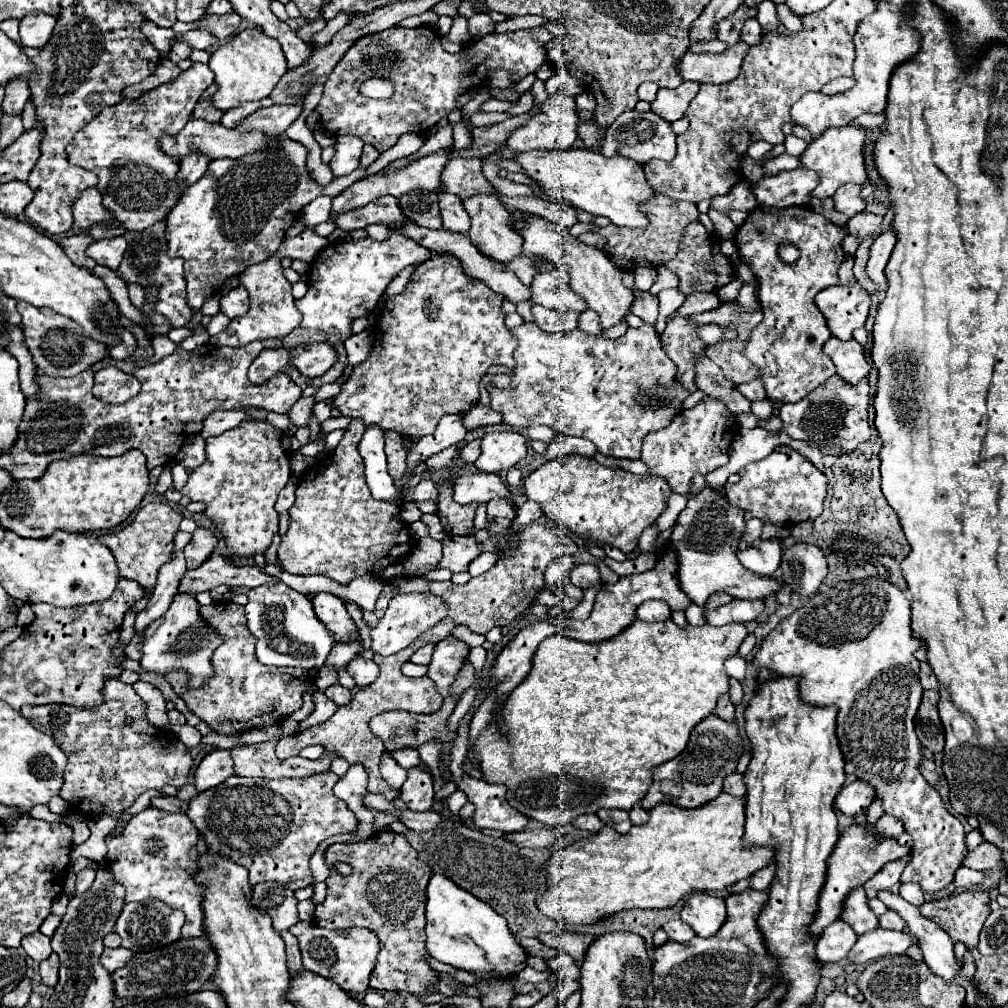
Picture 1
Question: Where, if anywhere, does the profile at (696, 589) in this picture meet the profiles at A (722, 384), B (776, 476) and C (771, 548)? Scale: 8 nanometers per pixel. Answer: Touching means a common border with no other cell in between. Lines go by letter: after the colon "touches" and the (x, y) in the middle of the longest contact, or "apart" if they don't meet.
A: apart
B: touches (734, 505)
C: touches (748, 568)

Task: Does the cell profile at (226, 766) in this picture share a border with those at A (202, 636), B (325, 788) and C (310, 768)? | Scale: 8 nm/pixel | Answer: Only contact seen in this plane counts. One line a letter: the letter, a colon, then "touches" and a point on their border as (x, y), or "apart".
A: apart
B: touches (217, 784)
C: touches (233, 762)

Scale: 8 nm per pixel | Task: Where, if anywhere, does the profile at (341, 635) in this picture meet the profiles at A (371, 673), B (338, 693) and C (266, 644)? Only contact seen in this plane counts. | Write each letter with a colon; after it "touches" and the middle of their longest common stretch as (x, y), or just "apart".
A: apart
B: apart
C: touches (320, 620)

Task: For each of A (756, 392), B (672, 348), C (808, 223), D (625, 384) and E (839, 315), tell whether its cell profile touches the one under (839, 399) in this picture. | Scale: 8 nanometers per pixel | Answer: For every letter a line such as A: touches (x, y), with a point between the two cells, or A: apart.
A: apart
B: apart
C: touches (810, 391)
D: apart
E: apart

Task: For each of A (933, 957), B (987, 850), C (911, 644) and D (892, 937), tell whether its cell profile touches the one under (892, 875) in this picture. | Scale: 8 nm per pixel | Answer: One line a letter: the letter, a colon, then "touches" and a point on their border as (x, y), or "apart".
A: touches (882, 890)
B: apart
C: touches (905, 866)
D: apart

